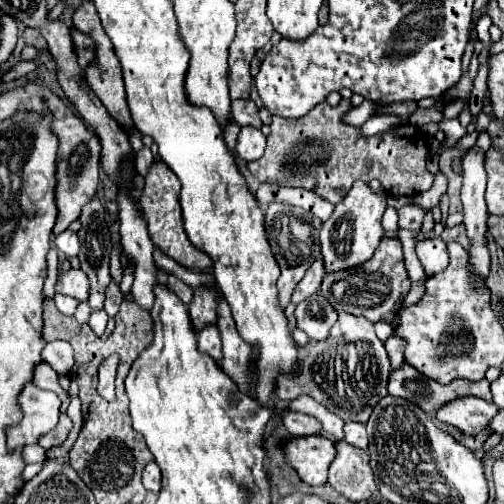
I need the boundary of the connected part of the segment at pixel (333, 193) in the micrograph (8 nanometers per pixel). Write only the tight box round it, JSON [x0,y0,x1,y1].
[248,99,434,203]

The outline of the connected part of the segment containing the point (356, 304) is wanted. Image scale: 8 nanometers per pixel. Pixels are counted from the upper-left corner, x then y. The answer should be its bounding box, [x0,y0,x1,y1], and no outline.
[320,237,412,323]

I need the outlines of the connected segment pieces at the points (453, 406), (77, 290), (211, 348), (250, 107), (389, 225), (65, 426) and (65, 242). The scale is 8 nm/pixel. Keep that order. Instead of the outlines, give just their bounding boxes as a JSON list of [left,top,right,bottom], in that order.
[[436,397,500,435],[56,269,88,301],[198,325,222,361],[232,99,262,127],[382,206,398,231],[38,413,72,449],[54,229,80,255]]

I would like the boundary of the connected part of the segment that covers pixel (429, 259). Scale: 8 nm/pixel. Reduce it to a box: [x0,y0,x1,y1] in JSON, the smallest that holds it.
[416,233,450,277]

